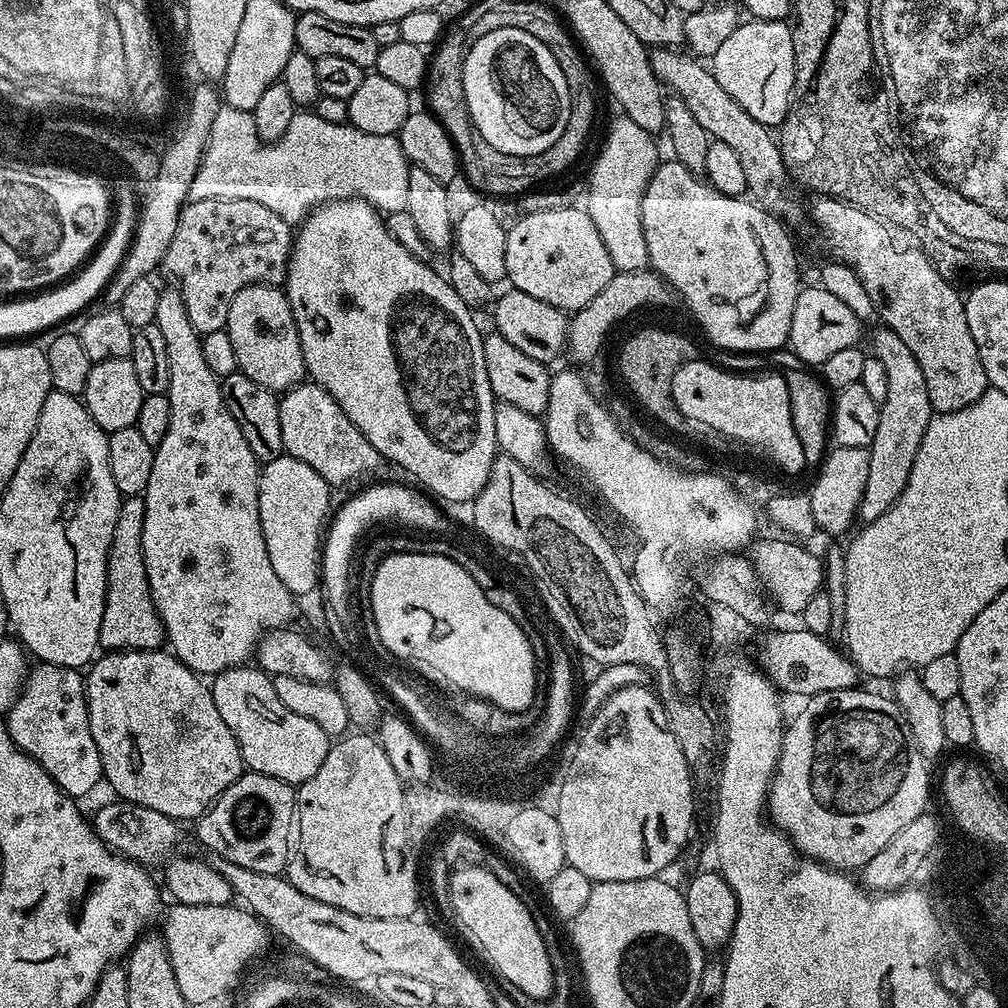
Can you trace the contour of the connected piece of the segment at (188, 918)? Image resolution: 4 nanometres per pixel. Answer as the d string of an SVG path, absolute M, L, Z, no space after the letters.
M173 903L171 907L168 917L164 920L162 935L164 943L168 945L168 953L172 958L174 974L182 998L189 1006L212 1004L219 996L226 995L239 982L244 967L251 960L258 959L267 950L269 929L264 921L235 903L222 906L190 906L189 904Z

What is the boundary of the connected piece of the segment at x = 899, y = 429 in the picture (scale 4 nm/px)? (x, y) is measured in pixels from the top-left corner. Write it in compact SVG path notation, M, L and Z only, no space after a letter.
M880 326L872 336L871 355L886 366L886 402L880 405L878 414L878 430L874 430L874 438L868 448L870 454L870 474L866 478L866 490L860 499L858 516L861 521L877 520L892 503L902 494L906 482L910 478L910 466L914 466L914 454L918 454L918 446L922 446L922 434L926 434L926 426L931 422L934 409L930 402L930 394L926 390L926 377L918 367L918 358L910 354L910 346L898 338L892 329Z

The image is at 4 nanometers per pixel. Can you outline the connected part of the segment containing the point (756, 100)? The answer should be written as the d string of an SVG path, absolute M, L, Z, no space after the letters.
M748 18L737 23L734 34L718 46L718 50L710 57L710 67L714 78L718 78L722 90L750 114L758 122L769 126L783 124L788 116L788 107L791 106L796 91L796 63L794 62L794 42L792 41L792 28L784 20L757 20Z

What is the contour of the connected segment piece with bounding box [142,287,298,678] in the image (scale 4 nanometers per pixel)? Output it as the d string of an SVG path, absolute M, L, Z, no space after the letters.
M165 287L161 291L155 323L166 338L166 354L170 357L170 386L166 393L170 402L170 426L164 437L160 439L160 443L155 445L154 470L150 472L150 482L143 494L146 506L146 522L142 534L144 561L148 581L152 587L152 600L156 603L160 619L164 621L167 643L169 645L172 643L171 651L191 672L204 678L212 678L217 672L247 665L253 659L256 645L268 633L276 628L289 627L296 616L298 600L293 596L292 591L282 584L282 578L278 578L277 571L270 563L270 554L266 554L266 538L262 538L262 522L258 518L261 461L257 460L254 450L250 450L250 445L247 444L242 430L238 430L238 422L234 422L234 414L230 414L230 410L226 410L226 402L222 402L221 377L216 376L214 370L210 370L210 366L206 366L206 357L202 355L202 337L192 325L190 314L186 312L186 302L175 287Z

